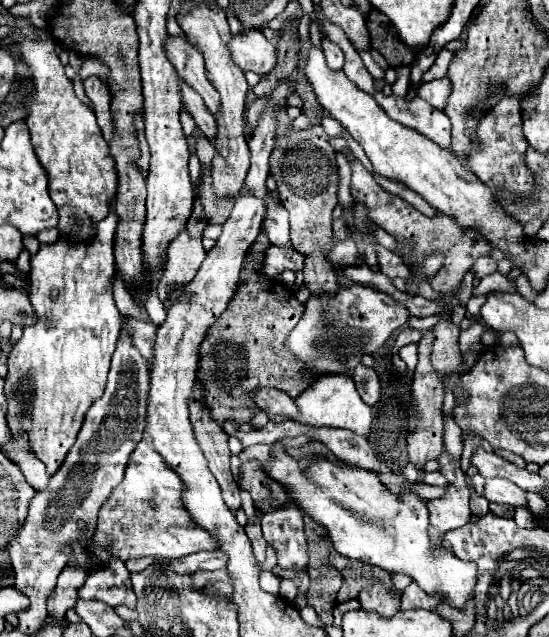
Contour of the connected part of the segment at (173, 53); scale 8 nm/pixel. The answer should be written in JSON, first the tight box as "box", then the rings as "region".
{"box":[166,38,220,116],"region":[[[168,38],[166,52],[168,52],[168,58],[172,60],[178,76],[184,78],[186,84],[190,84],[204,98],[208,110],[214,116],[218,116],[220,94],[216,92],[216,88],[212,88],[212,84],[206,78],[204,60],[202,60],[202,54],[198,52],[198,48],[192,46],[184,38]]]}

